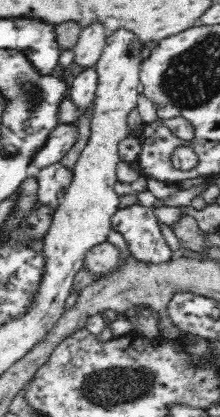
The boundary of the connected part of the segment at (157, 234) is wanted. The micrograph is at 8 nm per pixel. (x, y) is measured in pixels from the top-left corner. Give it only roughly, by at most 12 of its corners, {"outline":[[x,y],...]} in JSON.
{"outline":[[151,207],[119,208],[111,229],[143,263],[170,262],[169,248]]}

